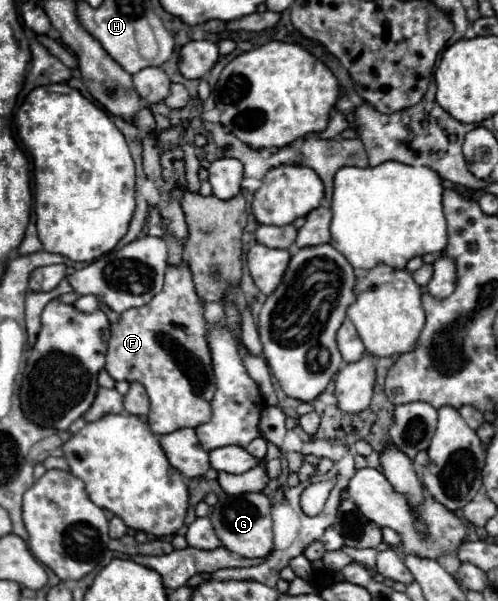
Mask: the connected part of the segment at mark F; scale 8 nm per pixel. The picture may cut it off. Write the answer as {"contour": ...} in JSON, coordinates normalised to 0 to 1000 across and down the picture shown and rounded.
{"contour":[[[337,441],[329,481],[281,514],[257,514],[241,524],[241,534],[221,537],[221,564],[213,587],[213,617],[233,634],[281,634],[301,661],[301,687],[297,707],[309,720],[333,724],[369,710],[394,714],[406,704],[418,704],[426,694],[426,661],[434,654],[426,591],[418,577],[422,544],[410,531],[410,501],[398,494],[386,451],[378,441]]]}

